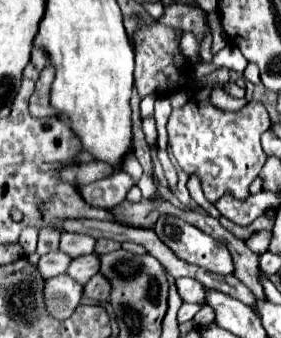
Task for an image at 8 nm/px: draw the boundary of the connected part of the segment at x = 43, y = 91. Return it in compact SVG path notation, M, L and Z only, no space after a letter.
M45 66L41 70L41 76L37 80L37 88L29 100L29 112L37 118L43 118L43 116L53 116L57 114L51 106L49 106L49 90L51 90L51 84L53 84L53 66Z

